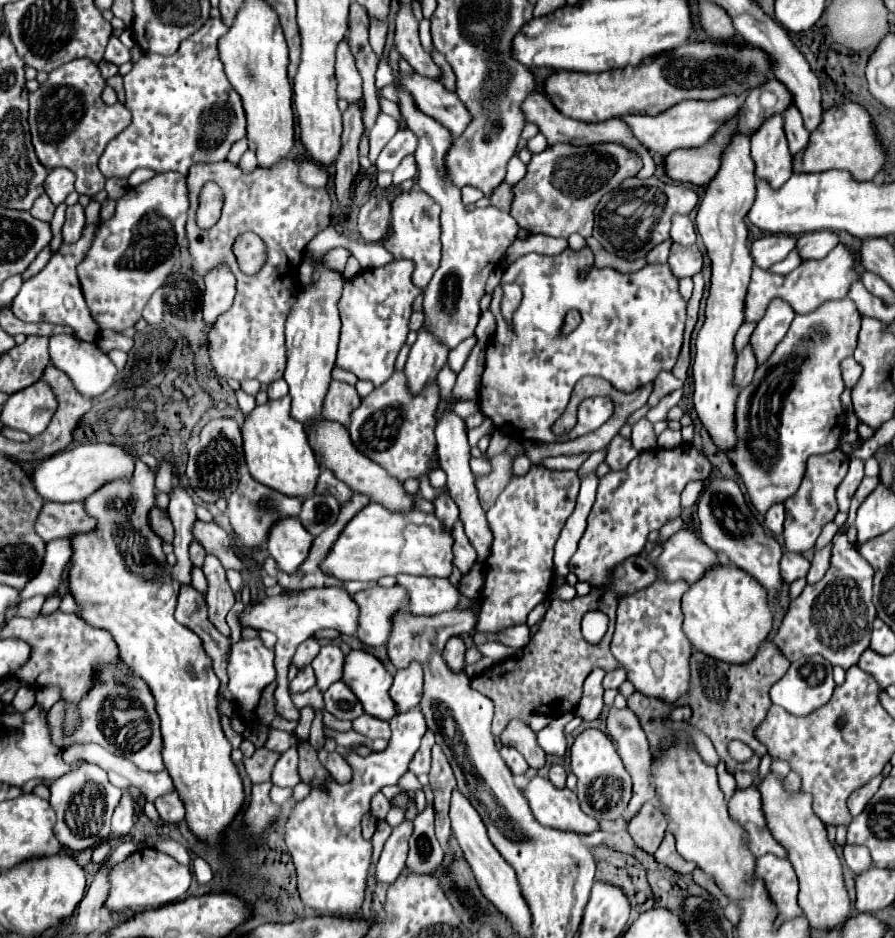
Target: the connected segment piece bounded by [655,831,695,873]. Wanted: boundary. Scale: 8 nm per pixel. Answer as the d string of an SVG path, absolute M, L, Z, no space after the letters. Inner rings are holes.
M671 831L665 833L665 839L663 839L661 847L655 851L655 861L671 867L677 873L693 873L693 869L695 869L695 863L685 863L685 859L681 859L681 855L677 855L675 839L673 839Z

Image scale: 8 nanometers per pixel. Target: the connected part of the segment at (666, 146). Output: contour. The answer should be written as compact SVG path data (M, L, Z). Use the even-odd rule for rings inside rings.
M725 95L725 99L717 99L713 103L697 103L697 101L681 101L673 109L663 111L655 117L649 115L629 115L623 117L629 123L633 135L651 151L659 155L669 155L669 151L689 149L689 147L703 147L719 129L727 123L727 119L735 117L743 107L743 95Z

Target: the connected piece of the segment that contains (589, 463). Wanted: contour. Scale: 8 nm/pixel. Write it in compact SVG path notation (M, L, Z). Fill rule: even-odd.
M603 449L603 451L595 451L595 453L591 453L589 459L581 465L581 469L579 469L579 477L583 479L583 475L593 473L593 471L603 463L603 459L605 459L605 449Z

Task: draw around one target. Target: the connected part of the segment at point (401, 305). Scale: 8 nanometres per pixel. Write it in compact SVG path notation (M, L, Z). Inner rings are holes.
M391 261L383 267L363 271L359 277L345 281L341 299L337 303L343 321L337 365L353 371L359 379L373 381L375 387L393 375L395 359L409 333L407 323L411 315L411 303L421 295L421 289L411 281L413 269L413 261Z

